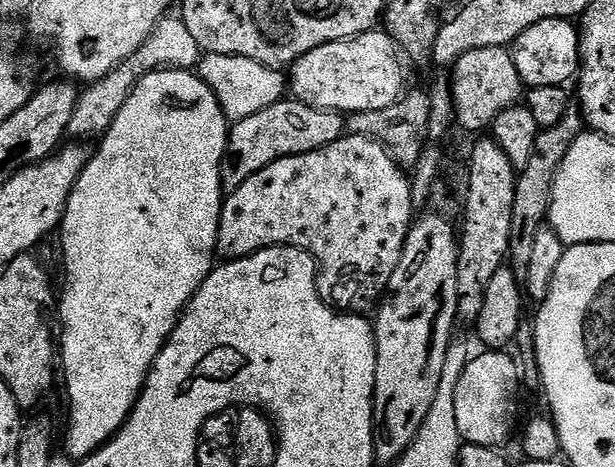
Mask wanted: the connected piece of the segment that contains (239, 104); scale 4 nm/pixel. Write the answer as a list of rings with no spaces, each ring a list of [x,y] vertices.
[[[207,53],[199,60],[196,72],[200,80],[208,83],[230,123],[248,119],[248,115],[256,115],[256,111],[264,111],[264,107],[272,107],[272,103],[283,100],[288,93],[287,74],[264,63],[256,63],[256,59]]]

